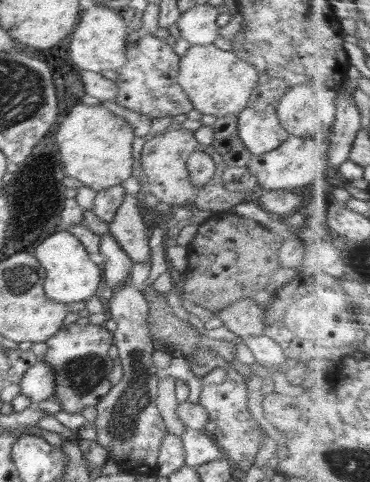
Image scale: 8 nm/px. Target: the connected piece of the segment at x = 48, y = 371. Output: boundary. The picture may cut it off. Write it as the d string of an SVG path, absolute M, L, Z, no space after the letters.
M39 359L25 373L20 381L21 394L30 398L33 407L51 397L55 391L54 369Z

